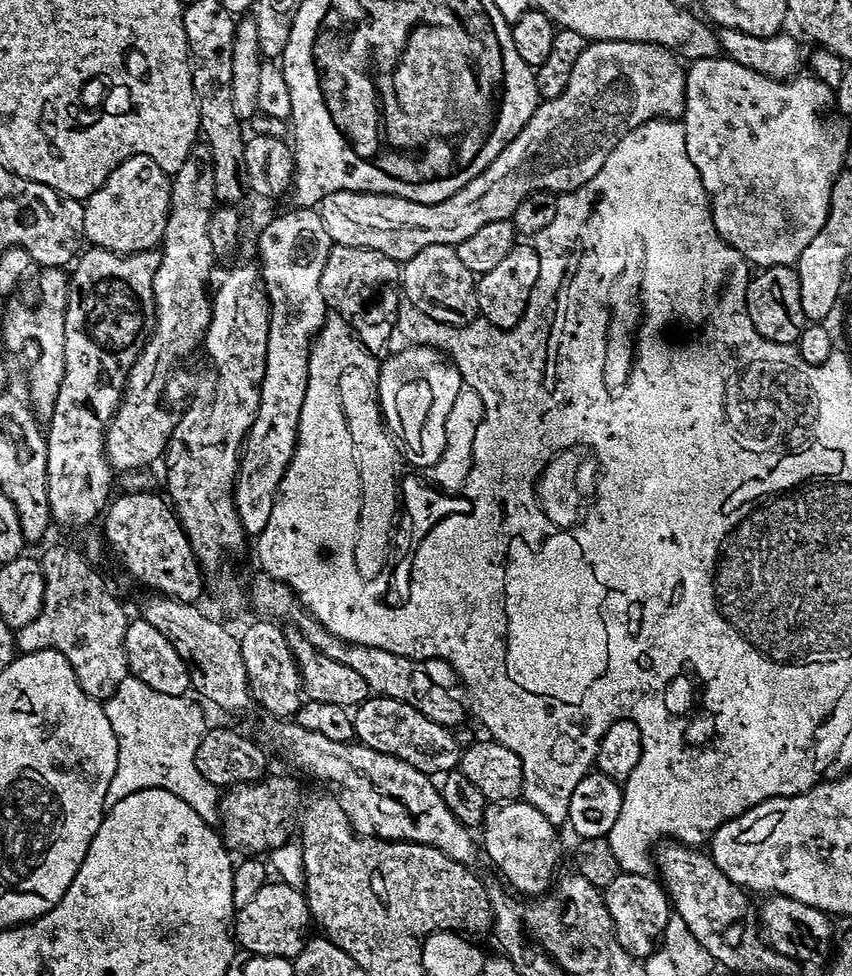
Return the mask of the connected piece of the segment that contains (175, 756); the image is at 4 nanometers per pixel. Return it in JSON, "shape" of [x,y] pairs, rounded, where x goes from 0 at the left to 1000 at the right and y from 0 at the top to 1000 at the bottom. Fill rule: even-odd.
{"shape":[[[151,691],[143,695],[130,715],[121,718],[121,723],[138,756],[138,785],[134,789],[134,797],[129,797],[123,825],[143,822],[148,814],[157,814],[162,809],[189,807],[209,814],[218,826],[235,828],[235,824],[239,824],[242,799],[230,784],[232,760],[242,749],[239,730],[234,725],[236,722],[221,711],[190,711],[190,707],[181,707]]]}

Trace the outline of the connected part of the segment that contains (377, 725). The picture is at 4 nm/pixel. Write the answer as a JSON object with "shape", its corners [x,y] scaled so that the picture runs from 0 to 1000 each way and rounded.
{"shape":[[[438,712],[418,722],[413,744],[417,757],[421,761],[434,764],[434,768],[458,773],[486,785],[492,791],[525,793],[540,782],[542,767],[535,761],[532,751],[527,747],[514,744],[514,740],[505,740],[500,732],[491,732],[491,727],[486,727],[486,723],[477,719]]]}

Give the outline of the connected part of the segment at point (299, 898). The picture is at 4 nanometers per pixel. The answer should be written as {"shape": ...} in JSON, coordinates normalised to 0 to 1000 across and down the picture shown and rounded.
{"shape":[[[332,904],[324,906],[310,906],[291,923],[281,927],[279,933],[275,939],[275,962],[288,976],[297,975],[309,980],[325,980],[343,984],[354,972],[362,947],[364,951],[364,940],[362,936],[362,923],[353,911],[340,908]]]}

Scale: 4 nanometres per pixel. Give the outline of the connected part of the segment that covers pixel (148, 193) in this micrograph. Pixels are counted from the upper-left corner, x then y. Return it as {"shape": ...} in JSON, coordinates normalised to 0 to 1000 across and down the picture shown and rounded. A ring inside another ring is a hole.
{"shape":[[[175,160],[148,162],[124,182],[124,186],[96,209],[96,242],[109,254],[127,254],[130,258],[177,258],[192,245],[195,223],[200,211],[202,186],[198,177],[192,176]]]}

